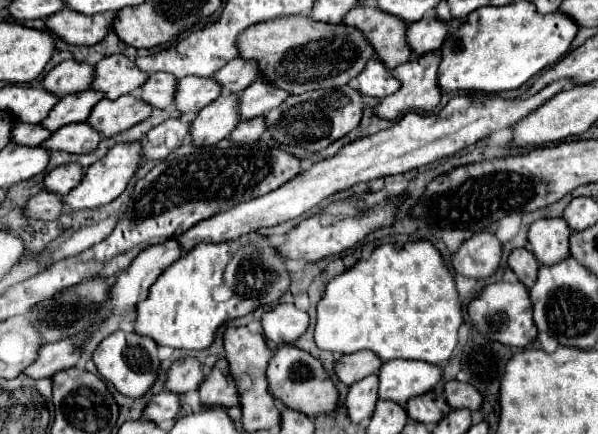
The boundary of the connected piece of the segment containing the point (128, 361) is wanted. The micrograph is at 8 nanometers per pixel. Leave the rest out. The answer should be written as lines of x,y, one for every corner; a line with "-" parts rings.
113,331
109,337
105,337
97,349
93,351
93,363
97,365
99,373
103,375
103,379
111,381
113,387
127,395
127,397
143,397
155,383
157,373
159,373
159,357
157,357
157,343
153,343
153,339
137,335
135,331
127,333
127,331

